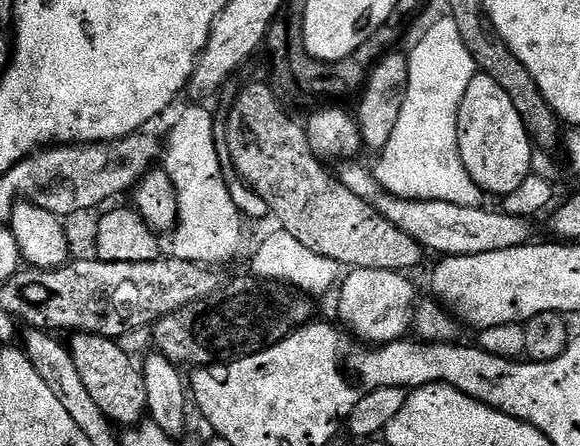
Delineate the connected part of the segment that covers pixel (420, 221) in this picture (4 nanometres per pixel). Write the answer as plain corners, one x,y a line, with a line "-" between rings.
346,162
336,175
342,184
356,194
364,202
372,205
378,213
392,226
404,230
413,240
425,249
430,248
442,256
471,256
472,254
488,254
496,250
523,248
535,239
534,228
525,216
513,216
501,210
489,212
489,207
473,208
472,206
456,206
452,202
439,200
406,200
403,196
394,196
378,181
377,175
370,172
358,162

